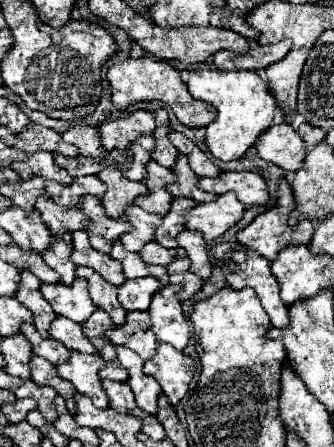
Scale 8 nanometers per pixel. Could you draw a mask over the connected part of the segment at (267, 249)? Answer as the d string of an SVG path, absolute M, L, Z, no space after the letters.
M287 172L285 178L279 180L279 188L277 188L277 202L275 206L267 208L263 214L259 214L249 226L245 226L243 230L237 232L237 240L245 246L251 246L253 250L257 250L257 254L265 256L265 258L275 258L275 254L279 252L279 246L287 246L287 242L309 242L311 234L313 234L313 222L309 218L301 218L301 222L297 222L295 226L287 224L289 212L295 208L295 200L291 194L291 186L289 186L289 178L293 178L293 172Z

